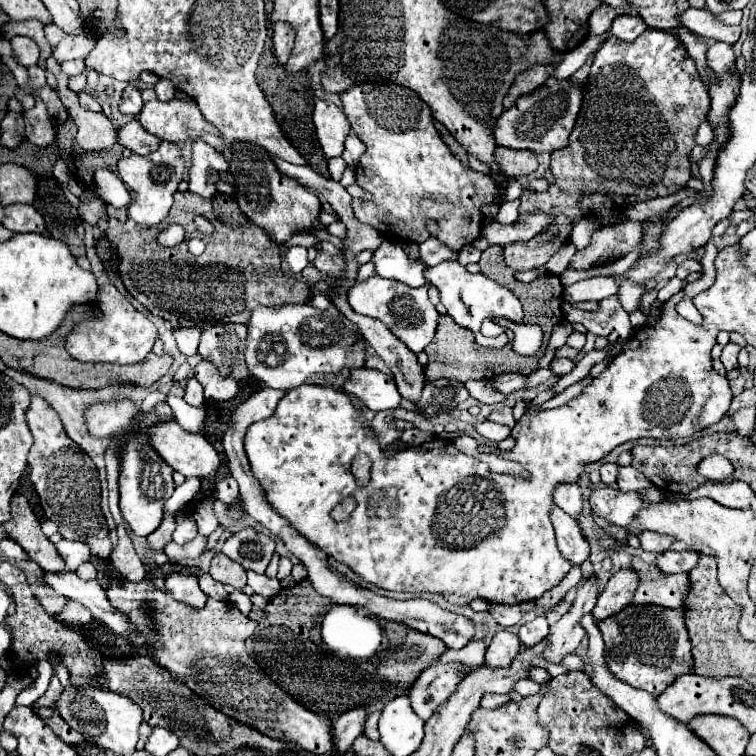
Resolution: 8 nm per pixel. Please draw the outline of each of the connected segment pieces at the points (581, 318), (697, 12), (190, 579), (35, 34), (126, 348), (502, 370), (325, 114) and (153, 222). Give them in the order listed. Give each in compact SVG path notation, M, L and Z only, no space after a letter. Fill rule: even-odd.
M605 298L599 304L597 312L585 312L585 310L579 310L579 308L571 306L569 302L565 302L563 312L569 322L583 324L589 332L609 340L611 344L627 342L635 334L635 328L629 322L629 314L623 310L623 306L617 298Z
M687 8L679 16L679 20L680 25L691 30L692 33L707 36L707 38L715 38L715 40L725 42L725 44L735 44L739 40L739 34L741 34L739 26L721 24L706 9Z
M173 572L167 576L165 580L167 590L171 592L171 596L179 602L185 602L193 608L203 608L207 602L207 594L199 588L199 578L191 576L191 574L181 574L181 572Z
M9 22L1 26L1 32L5 34L5 38L9 38L9 34L25 34L29 38L33 38L39 46L41 46L41 58L39 58L39 66L45 68L45 58L51 56L51 46L45 40L43 34L43 24L41 22Z
M109 283L99 287L95 304L103 310L101 320L81 322L67 336L67 352L81 362L111 362L111 364L135 364L141 362L157 340L157 328L131 306L131 302Z
M439 316L439 326L435 332L433 342L427 346L427 356L429 362L425 366L425 374L429 380L435 378L451 378L451 380L493 380L499 374L507 374L507 372L521 372L521 374L529 374L533 370L537 370L537 362L539 356L521 356L515 354L511 348L503 346L503 348L483 348L475 342L471 330L455 324L455 320L451 316Z
M315 100L313 122L317 128L317 140L323 148L325 158L341 156L343 142L351 132L351 124L341 108L327 100Z
M163 140L161 146L147 156L131 154L129 158L121 158L117 162L117 174L133 194L133 200L127 208L129 218L143 226L157 226L167 216L173 204L173 194L179 182L183 180L183 172L185 172L185 164L181 160L181 152L173 142L167 140Z

